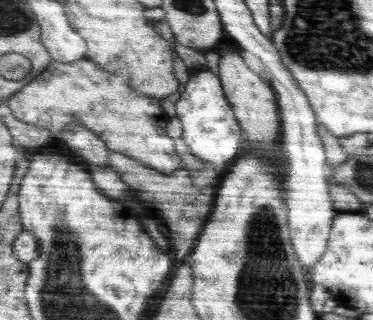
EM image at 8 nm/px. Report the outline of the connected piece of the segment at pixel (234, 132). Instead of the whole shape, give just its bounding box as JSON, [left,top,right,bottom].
[176,69,243,177]

